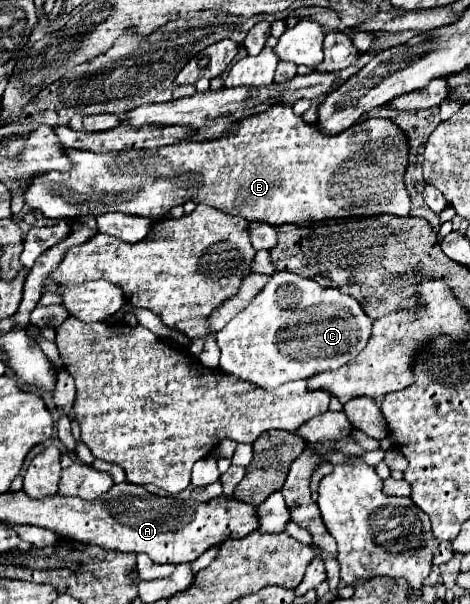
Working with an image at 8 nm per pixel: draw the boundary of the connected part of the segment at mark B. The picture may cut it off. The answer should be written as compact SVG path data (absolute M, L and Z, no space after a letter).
M276 104L272 108L268 108L262 114L248 117L240 122L236 122L238 131L234 131L222 136L222 142L202 142L202 146L194 146L192 142L184 142L182 144L172 144L172 146L162 146L162 148L150 148L150 150L124 150L124 152L114 152L114 154L92 154L92 152L82 152L82 150L72 150L66 148L66 158L70 160L72 168L66 172L58 172L58 170L50 170L50 172L42 172L30 178L30 182L22 188L22 196L24 196L24 204L32 210L32 212L40 212L46 218L76 218L76 216L98 216L98 214L106 214L106 212L124 212L124 214L140 214L140 216L148 216L148 218L160 218L166 216L170 212L172 206L176 204L184 204L188 200L196 202L196 204L210 204L226 214L234 214L234 216L242 216L246 220L260 220L260 222L268 222L272 226L280 226L286 222L294 222L294 224L306 224L306 222L314 222L314 220L326 220L326 218L348 218L348 216L374 216L374 214L394 214L394 216L408 216L410 212L410 194L404 186L404 174L406 174L406 164L408 164L408 154L410 154L410 146L406 140L406 134L402 132L402 128L398 128L396 122L390 122L390 118L366 118L362 122L356 122L350 130L336 134L336 136L326 136L326 134L318 134L312 124L306 124L300 116L296 116L292 112L292 107L288 104Z

